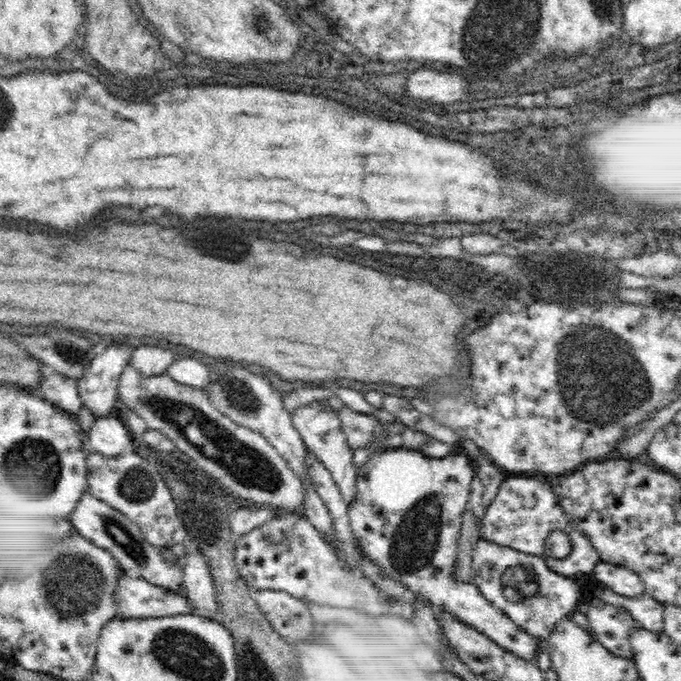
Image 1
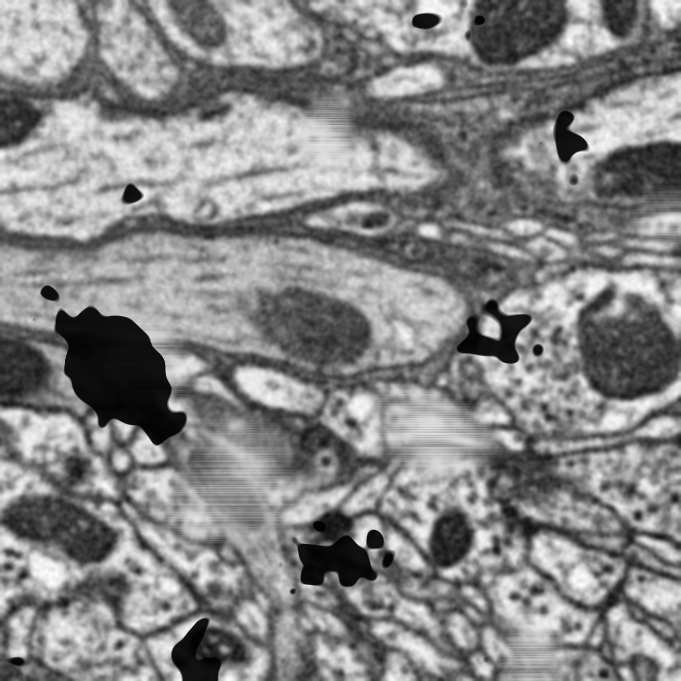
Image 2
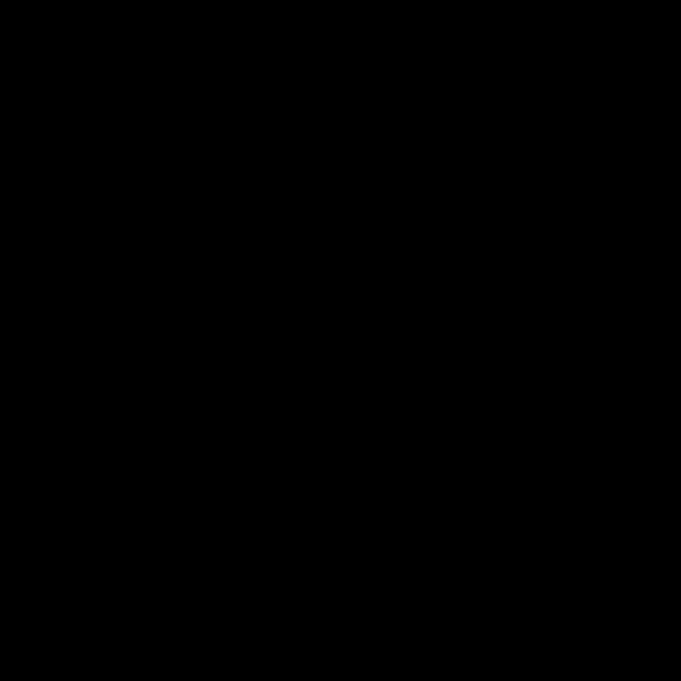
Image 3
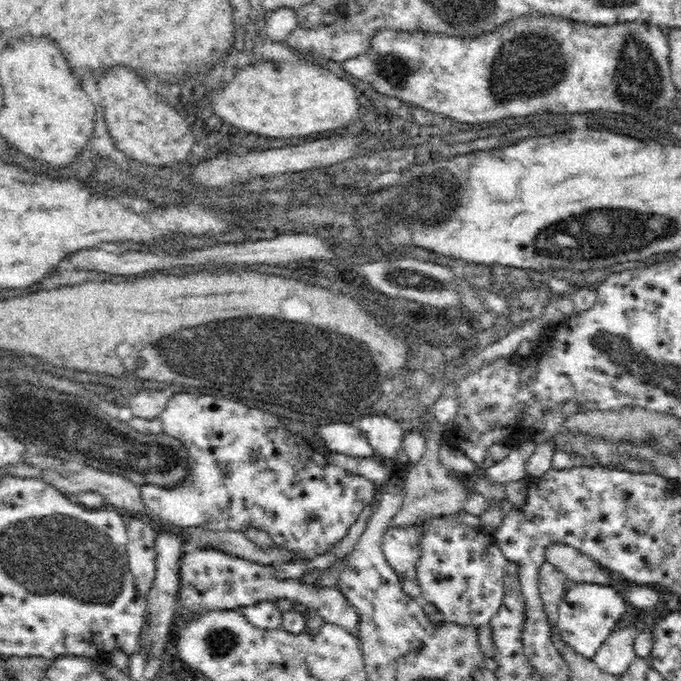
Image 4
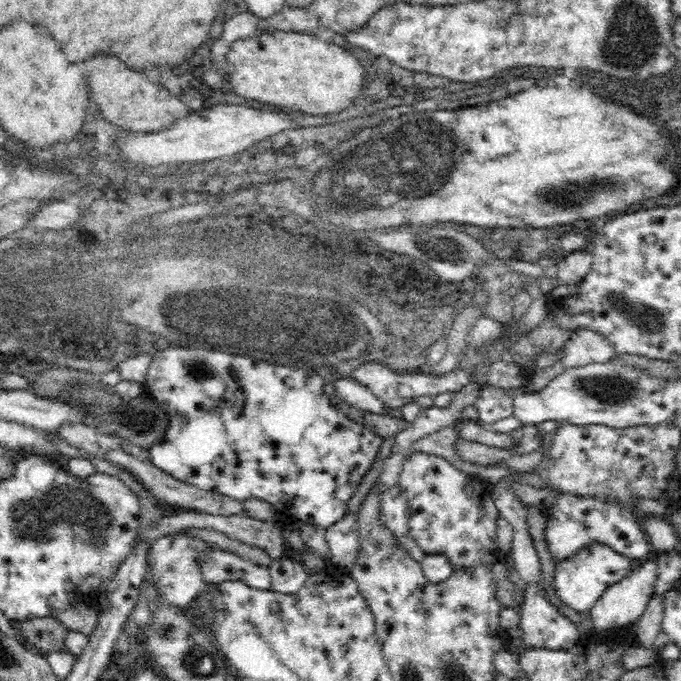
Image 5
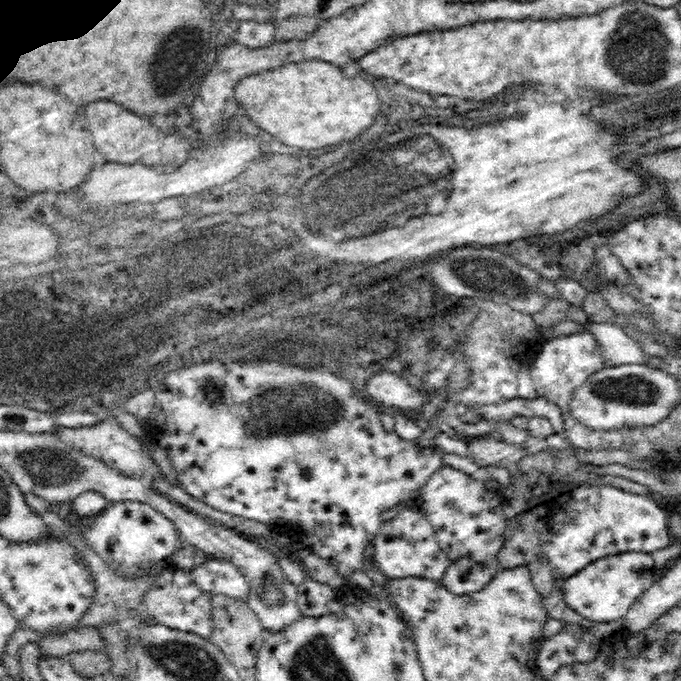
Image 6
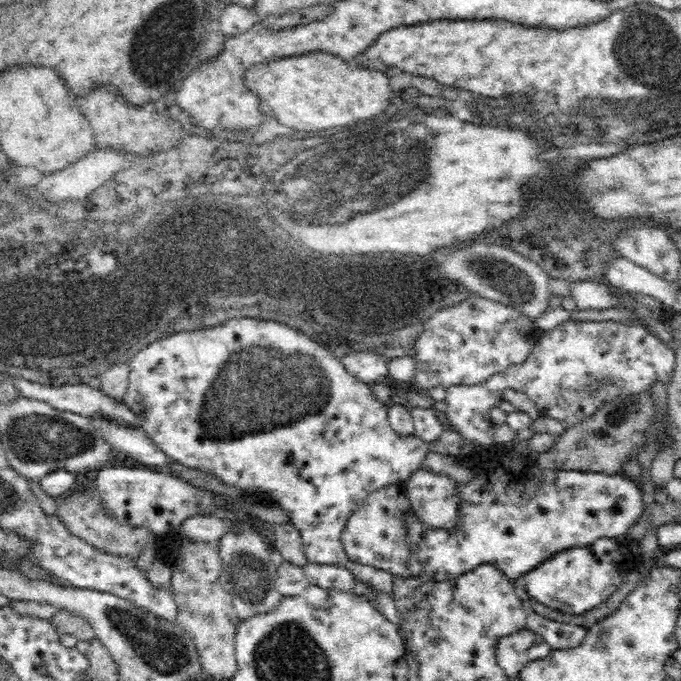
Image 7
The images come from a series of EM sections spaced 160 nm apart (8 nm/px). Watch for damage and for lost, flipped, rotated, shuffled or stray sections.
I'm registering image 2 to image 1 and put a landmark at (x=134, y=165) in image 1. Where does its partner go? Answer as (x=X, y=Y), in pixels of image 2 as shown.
(x=155, y=165)

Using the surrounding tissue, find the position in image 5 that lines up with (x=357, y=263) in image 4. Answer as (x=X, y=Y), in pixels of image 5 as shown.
(x=351, y=221)

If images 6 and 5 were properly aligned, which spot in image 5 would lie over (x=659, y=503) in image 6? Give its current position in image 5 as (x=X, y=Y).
(x=637, y=499)

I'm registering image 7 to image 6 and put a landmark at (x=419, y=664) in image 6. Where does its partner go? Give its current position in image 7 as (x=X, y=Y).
(x=389, y=648)

